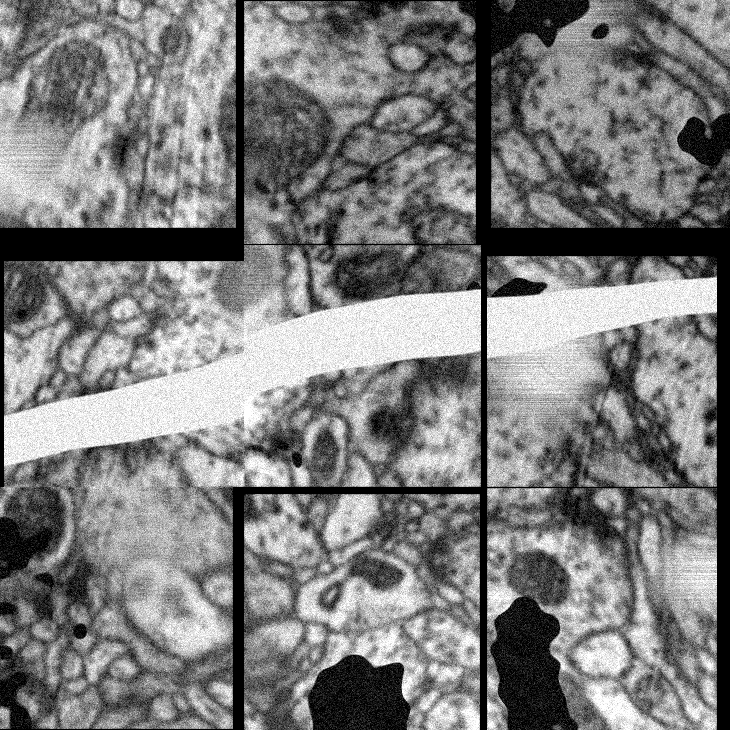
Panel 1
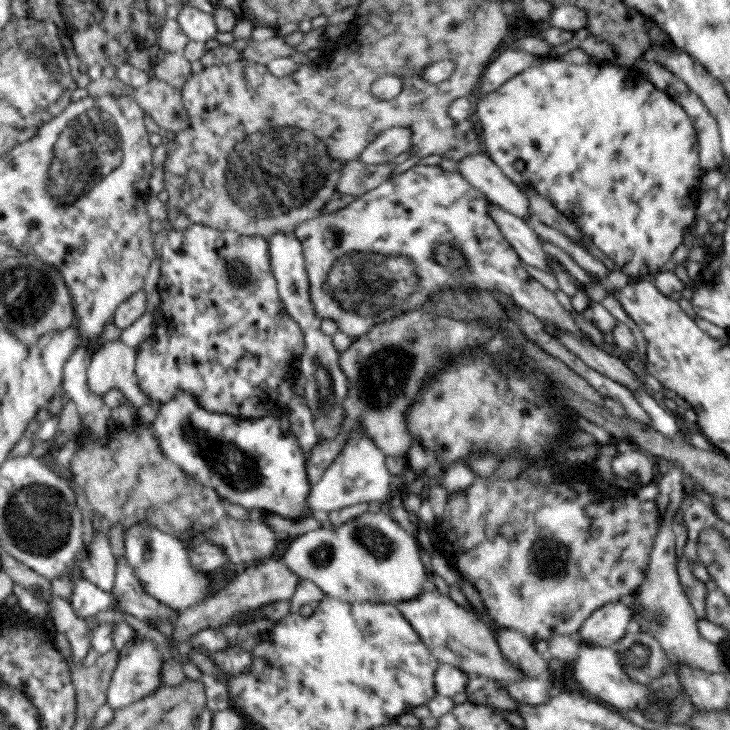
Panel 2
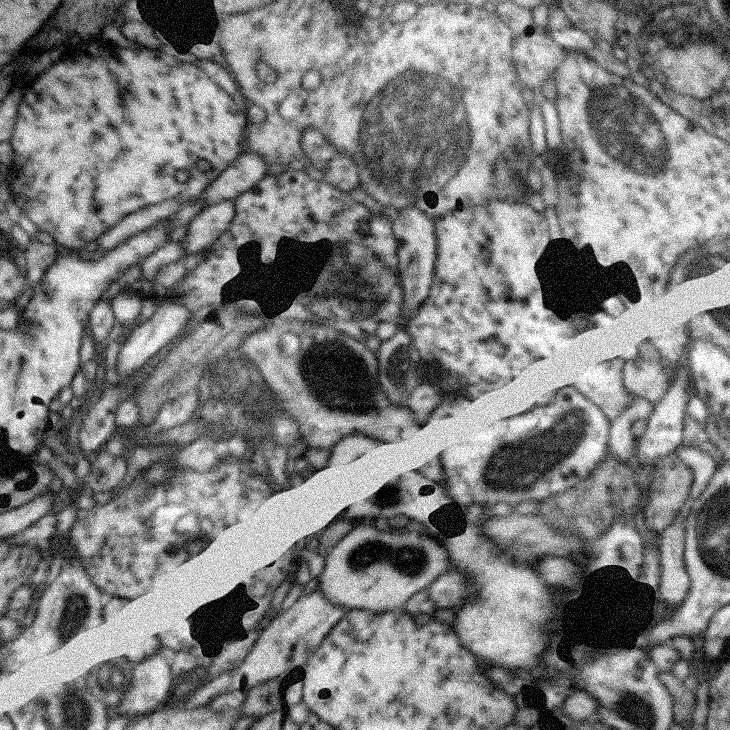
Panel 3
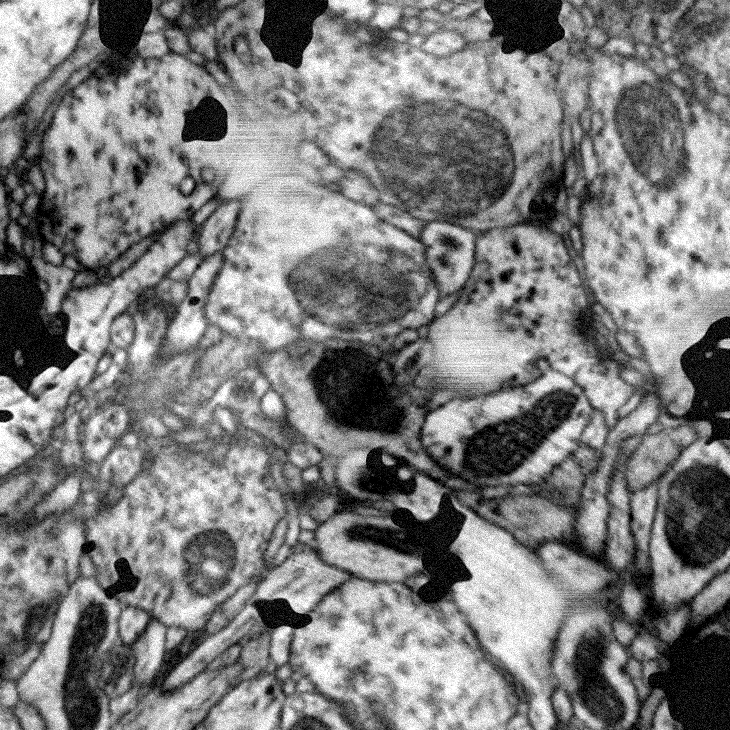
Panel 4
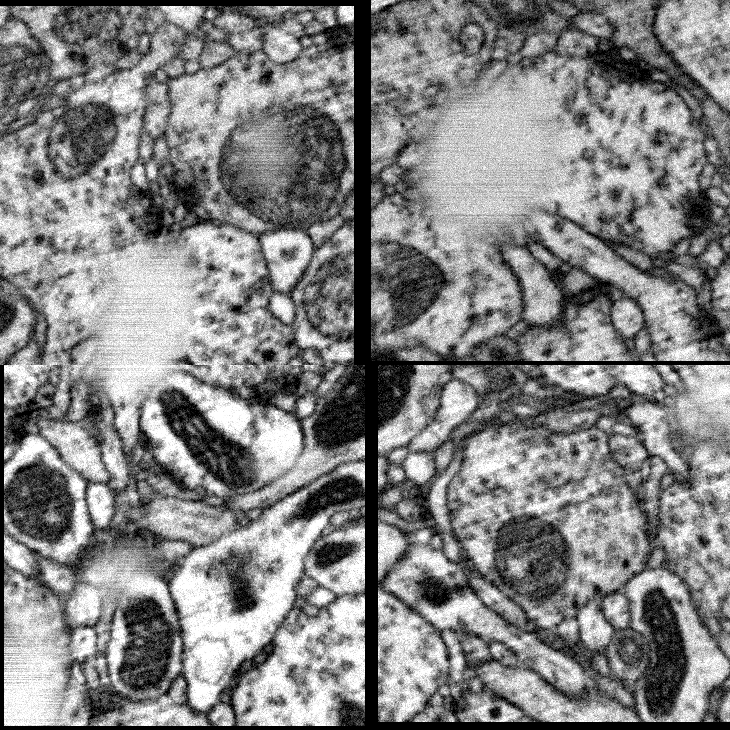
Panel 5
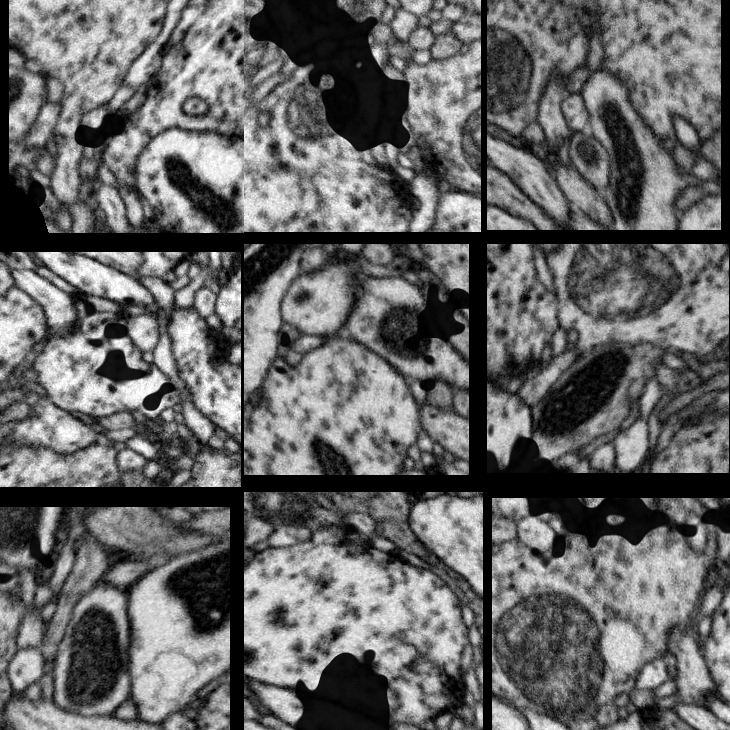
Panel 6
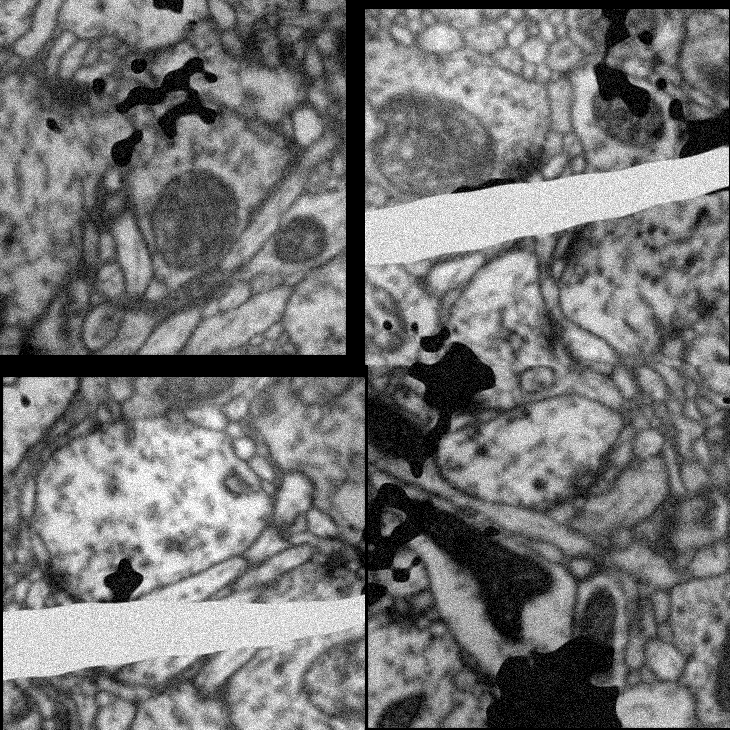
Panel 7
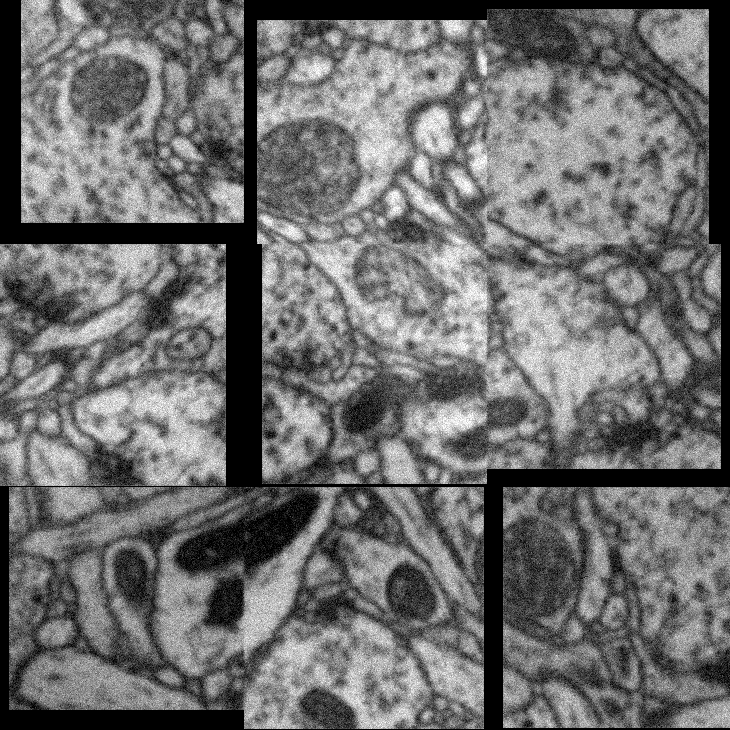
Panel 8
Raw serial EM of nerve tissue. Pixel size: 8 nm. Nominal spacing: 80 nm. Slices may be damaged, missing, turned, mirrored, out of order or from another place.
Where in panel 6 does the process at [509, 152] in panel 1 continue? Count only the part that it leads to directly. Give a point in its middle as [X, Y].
[692, 682]

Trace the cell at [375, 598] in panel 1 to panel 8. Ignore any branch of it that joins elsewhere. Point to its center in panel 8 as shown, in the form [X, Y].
[324, 568]

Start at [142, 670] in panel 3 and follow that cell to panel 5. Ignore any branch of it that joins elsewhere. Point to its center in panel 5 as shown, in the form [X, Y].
[594, 633]

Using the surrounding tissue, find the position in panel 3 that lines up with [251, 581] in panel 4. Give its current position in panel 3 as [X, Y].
[266, 617]

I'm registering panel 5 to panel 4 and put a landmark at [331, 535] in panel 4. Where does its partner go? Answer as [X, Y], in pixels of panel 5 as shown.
[404, 538]

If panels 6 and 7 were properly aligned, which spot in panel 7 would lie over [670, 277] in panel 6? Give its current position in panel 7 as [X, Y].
[307, 679]

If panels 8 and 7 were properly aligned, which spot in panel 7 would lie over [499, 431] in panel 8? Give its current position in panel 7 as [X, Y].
[207, 97]

